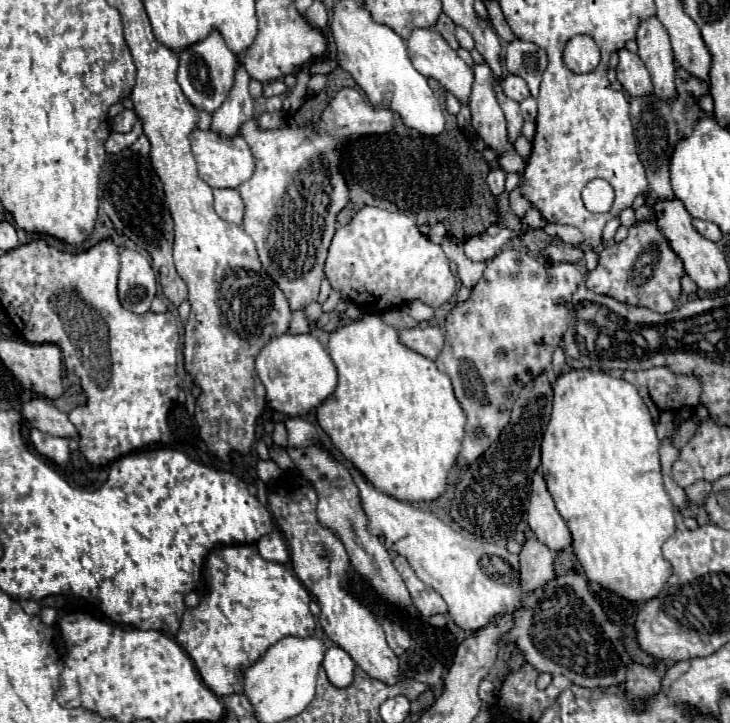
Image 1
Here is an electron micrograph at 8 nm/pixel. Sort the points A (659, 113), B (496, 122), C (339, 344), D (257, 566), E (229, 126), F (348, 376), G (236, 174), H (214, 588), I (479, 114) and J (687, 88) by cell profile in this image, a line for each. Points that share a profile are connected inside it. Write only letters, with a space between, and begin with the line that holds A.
A J
B I
C F
D H
E
G

